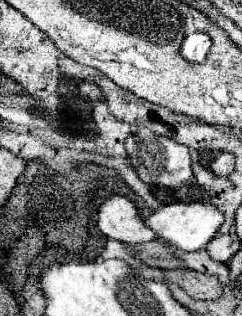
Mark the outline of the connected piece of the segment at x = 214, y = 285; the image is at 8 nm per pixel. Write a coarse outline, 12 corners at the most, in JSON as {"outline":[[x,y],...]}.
{"outline":[[180,268],[164,278],[196,300],[222,296],[220,280],[210,274]]}

